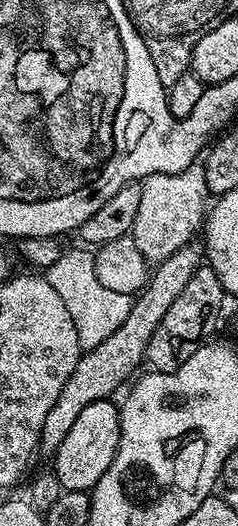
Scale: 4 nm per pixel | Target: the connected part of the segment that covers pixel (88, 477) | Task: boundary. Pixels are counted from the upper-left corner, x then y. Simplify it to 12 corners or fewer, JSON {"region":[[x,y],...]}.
{"region":[[96,401],[52,454],[62,490],[89,493],[121,438],[121,410]]}

